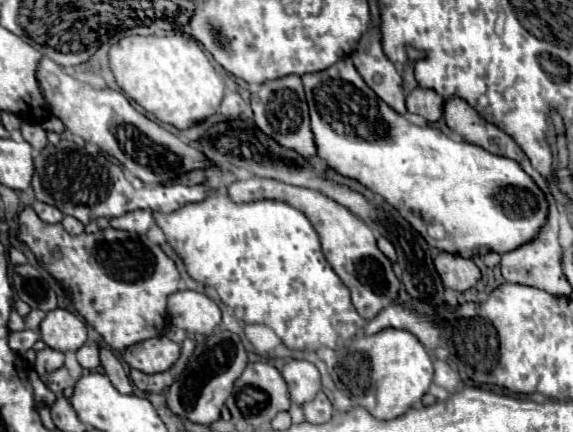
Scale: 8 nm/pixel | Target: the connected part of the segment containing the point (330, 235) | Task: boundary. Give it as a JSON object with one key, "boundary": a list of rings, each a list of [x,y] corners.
{"boundary":[[[249,177],[245,181],[235,181],[227,187],[227,191],[235,203],[275,199],[275,201],[289,203],[291,207],[303,211],[321,239],[325,259],[329,261],[333,271],[339,275],[339,279],[349,287],[351,301],[363,319],[373,319],[383,307],[397,301],[401,283],[393,275],[393,267],[391,267],[389,259],[377,249],[371,229],[359,217],[355,217],[347,207],[329,199],[321,191],[295,187],[295,185],[281,183],[277,179],[263,179],[263,177]]]}

